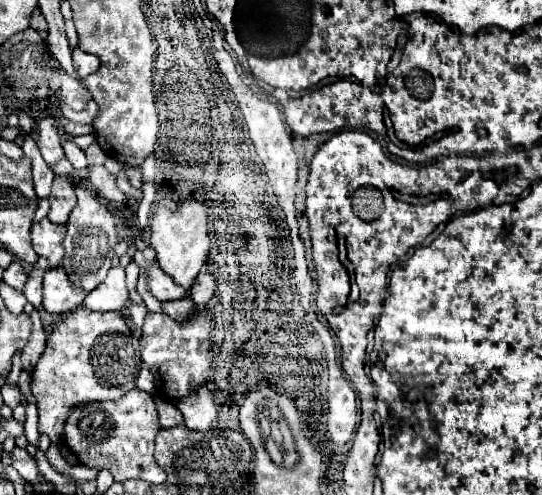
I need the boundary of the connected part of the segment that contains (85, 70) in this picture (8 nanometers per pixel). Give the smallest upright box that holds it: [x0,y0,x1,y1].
[73,48,99,80]

